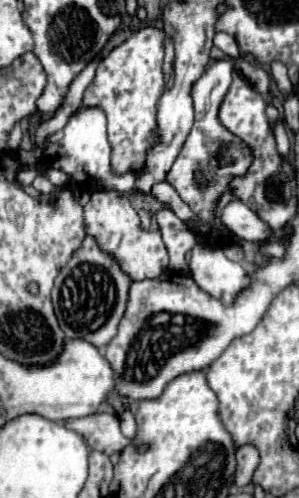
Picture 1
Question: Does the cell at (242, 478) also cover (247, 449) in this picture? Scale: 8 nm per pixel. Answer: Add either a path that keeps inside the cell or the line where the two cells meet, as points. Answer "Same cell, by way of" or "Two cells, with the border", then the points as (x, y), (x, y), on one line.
Same cell, by way of (243, 477)

